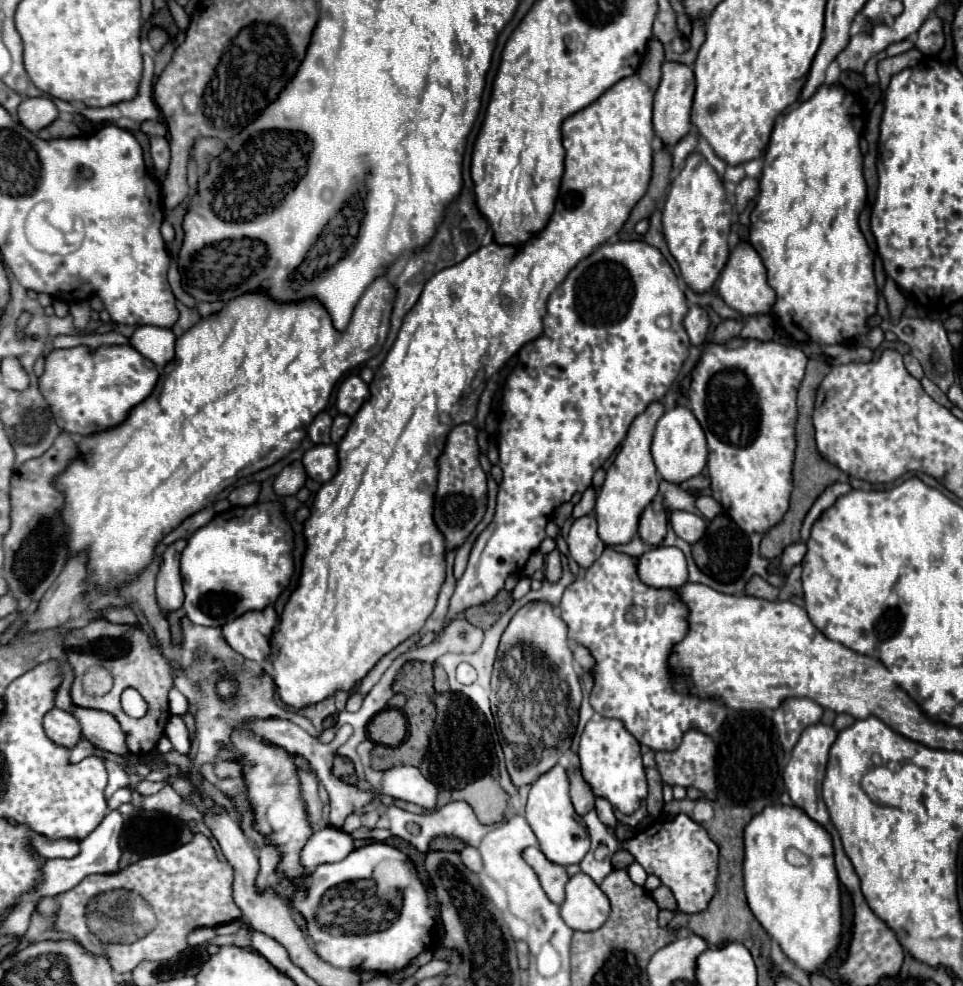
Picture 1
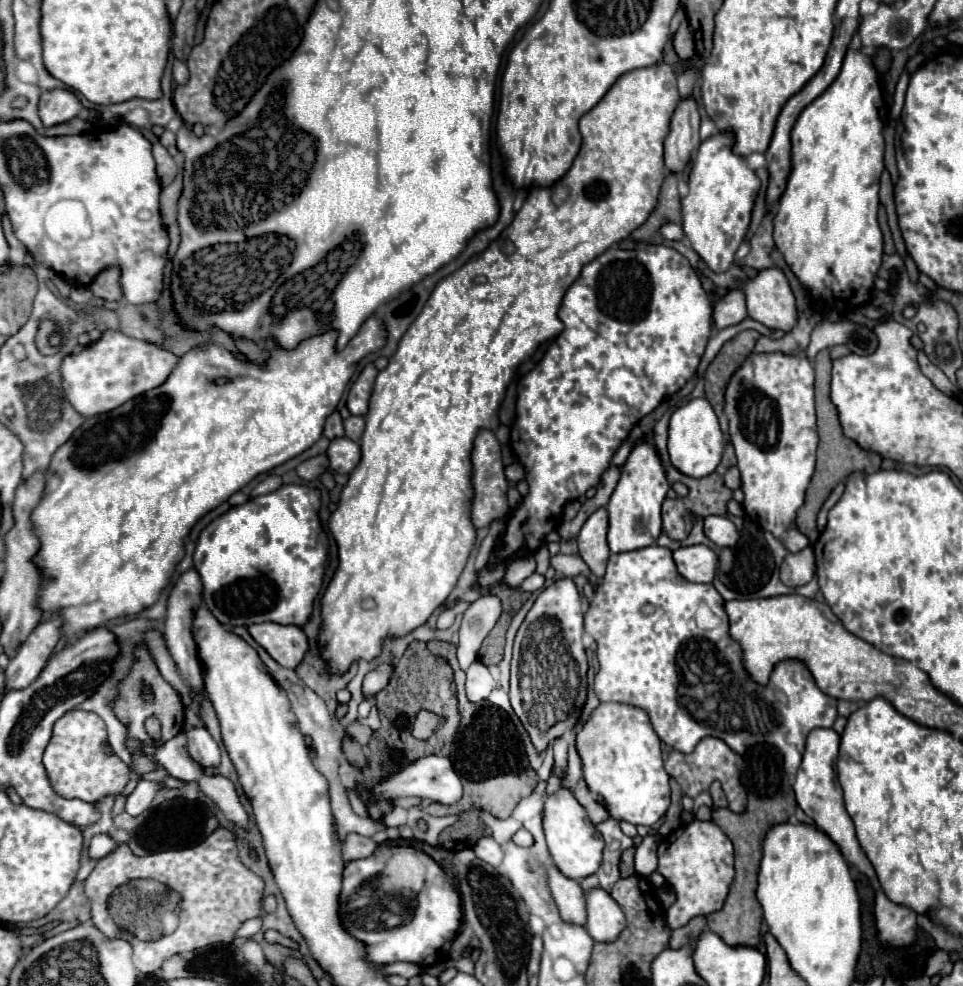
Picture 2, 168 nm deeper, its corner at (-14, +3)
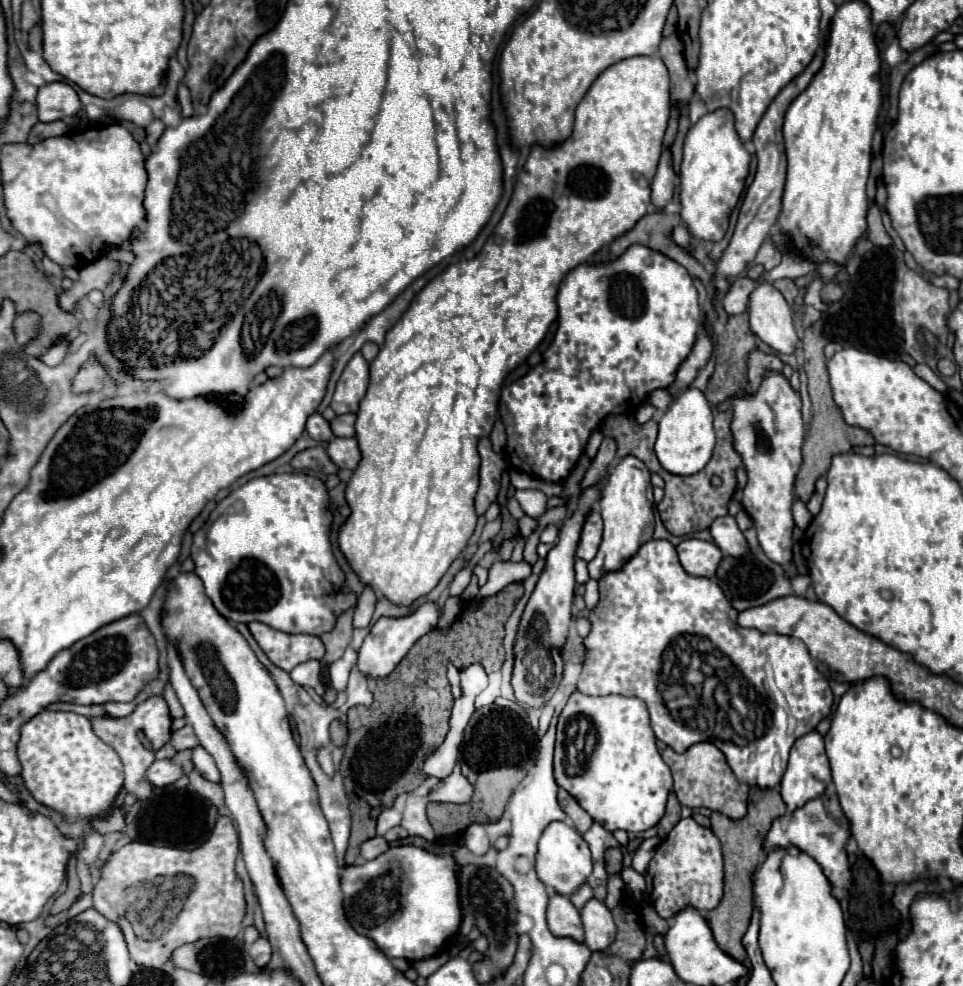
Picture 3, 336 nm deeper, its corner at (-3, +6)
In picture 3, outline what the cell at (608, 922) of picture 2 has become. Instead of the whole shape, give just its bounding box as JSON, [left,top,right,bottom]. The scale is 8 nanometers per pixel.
[582,899,616,951]

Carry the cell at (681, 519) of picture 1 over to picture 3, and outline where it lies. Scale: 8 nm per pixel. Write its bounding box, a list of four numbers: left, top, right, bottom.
[710,515,748,557]

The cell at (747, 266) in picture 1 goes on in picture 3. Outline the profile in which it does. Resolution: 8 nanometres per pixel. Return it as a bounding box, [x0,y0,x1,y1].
[748,281,798,353]

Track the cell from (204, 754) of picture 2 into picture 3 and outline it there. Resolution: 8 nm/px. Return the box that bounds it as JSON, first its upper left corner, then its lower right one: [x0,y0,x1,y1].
[192,745,220,781]

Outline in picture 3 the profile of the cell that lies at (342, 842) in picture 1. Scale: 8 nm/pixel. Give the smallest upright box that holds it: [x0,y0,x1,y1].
[360,837,390,859]

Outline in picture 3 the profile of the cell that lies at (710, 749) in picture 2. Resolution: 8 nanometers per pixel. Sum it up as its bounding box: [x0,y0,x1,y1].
[662,741,749,819]

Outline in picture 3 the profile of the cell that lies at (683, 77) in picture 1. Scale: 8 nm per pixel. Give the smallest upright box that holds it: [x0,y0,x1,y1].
[652,147,674,209]

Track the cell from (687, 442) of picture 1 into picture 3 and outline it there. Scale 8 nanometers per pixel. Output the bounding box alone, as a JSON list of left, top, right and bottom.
[656,389,716,475]

